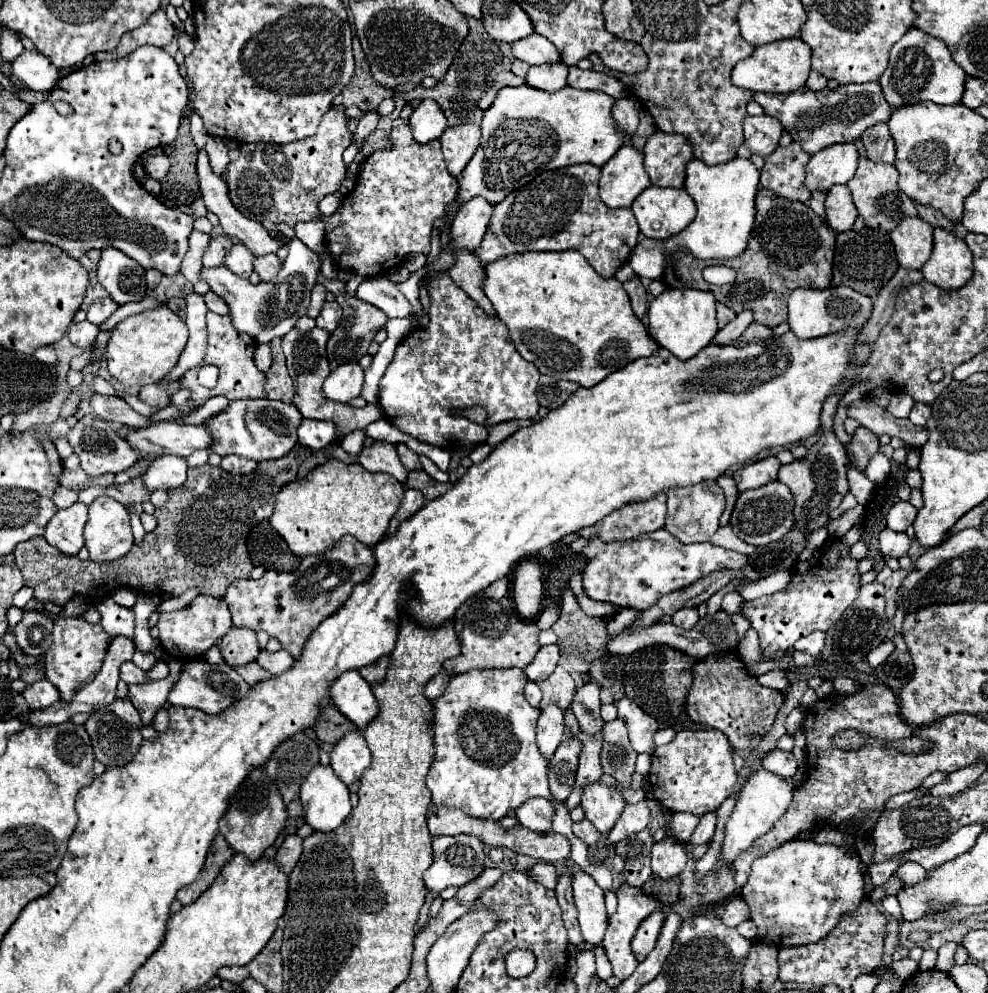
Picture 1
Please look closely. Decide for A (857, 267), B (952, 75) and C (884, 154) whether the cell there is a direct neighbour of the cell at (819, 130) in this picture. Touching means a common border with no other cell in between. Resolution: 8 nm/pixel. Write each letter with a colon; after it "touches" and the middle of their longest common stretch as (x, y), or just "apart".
A: apart
B: touches (884, 96)
C: touches (872, 125)

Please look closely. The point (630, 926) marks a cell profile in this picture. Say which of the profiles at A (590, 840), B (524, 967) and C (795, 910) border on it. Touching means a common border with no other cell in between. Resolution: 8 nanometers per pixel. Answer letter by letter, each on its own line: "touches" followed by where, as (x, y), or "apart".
A: apart
B: apart
C: apart

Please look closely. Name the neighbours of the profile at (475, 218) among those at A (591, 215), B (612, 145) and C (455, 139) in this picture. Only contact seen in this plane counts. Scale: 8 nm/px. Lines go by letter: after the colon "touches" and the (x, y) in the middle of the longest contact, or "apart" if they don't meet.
A: touches (486, 228)
B: touches (479, 195)
C: apart

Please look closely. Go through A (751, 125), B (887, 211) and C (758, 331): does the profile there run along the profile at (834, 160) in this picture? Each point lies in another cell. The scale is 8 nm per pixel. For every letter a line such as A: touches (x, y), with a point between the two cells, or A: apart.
A: apart
B: touches (855, 170)
C: apart

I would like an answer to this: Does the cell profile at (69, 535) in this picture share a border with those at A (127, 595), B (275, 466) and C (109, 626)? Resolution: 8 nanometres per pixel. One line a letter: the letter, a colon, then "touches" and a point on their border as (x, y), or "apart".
A: apart
B: touches (57, 547)
C: apart

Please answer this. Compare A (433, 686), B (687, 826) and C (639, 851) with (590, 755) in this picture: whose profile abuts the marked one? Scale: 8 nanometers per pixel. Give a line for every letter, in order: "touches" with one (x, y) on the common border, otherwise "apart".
A: apart
B: apart
C: apart

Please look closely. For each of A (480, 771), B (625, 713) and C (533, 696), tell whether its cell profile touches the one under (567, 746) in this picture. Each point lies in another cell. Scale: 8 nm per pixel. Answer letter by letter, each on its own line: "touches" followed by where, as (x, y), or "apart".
A: touches (548, 782)
B: apart
C: apart

